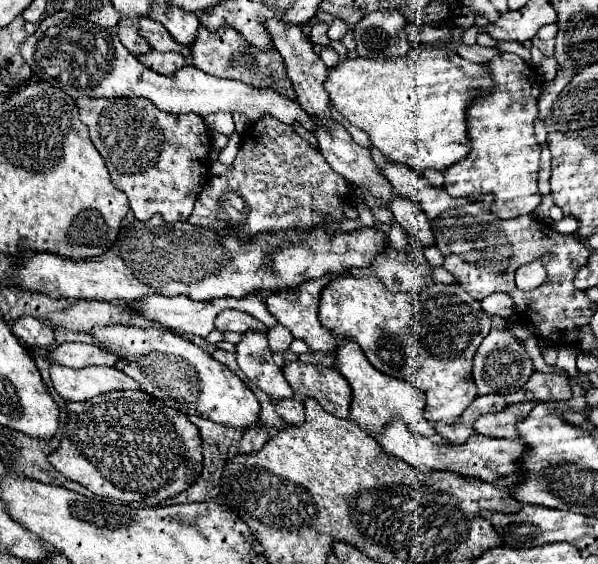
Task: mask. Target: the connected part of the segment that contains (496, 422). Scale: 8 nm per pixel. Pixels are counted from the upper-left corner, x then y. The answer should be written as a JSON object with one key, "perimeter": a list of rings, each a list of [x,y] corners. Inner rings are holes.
{"perimeter":[[[514,403],[514,405],[508,405],[506,409],[502,411],[496,411],[496,413],[486,413],[486,415],[480,415],[476,421],[474,421],[474,429],[478,433],[484,433],[484,435],[490,435],[490,437],[506,437],[506,439],[518,439],[516,437],[516,429],[514,429],[514,423],[524,419],[532,405],[536,403]]]}

